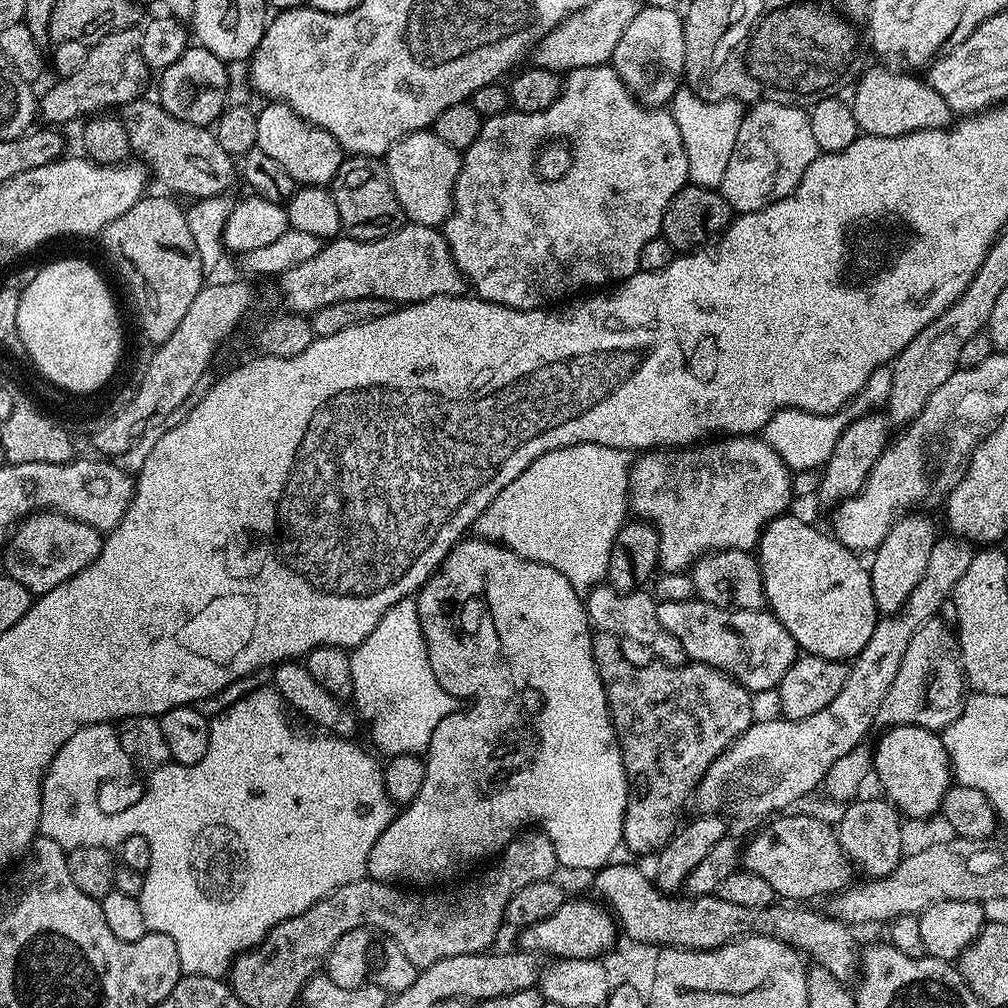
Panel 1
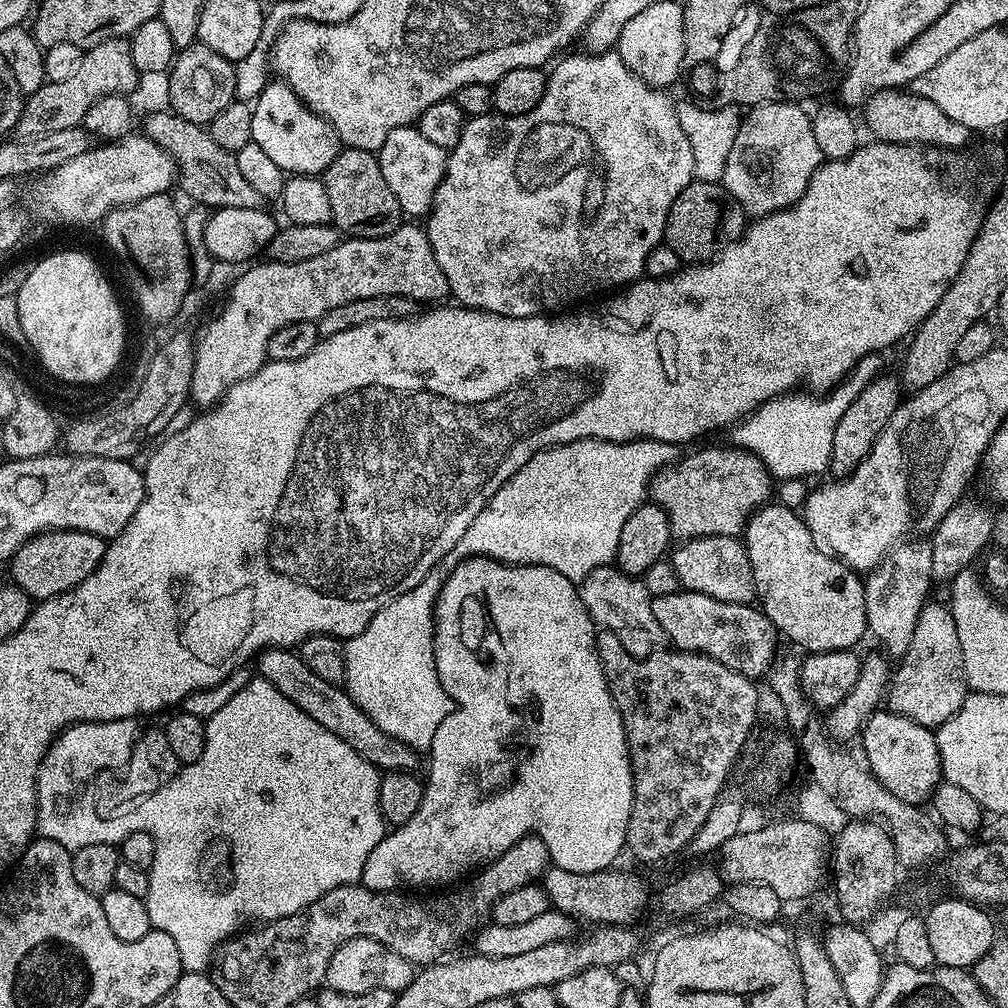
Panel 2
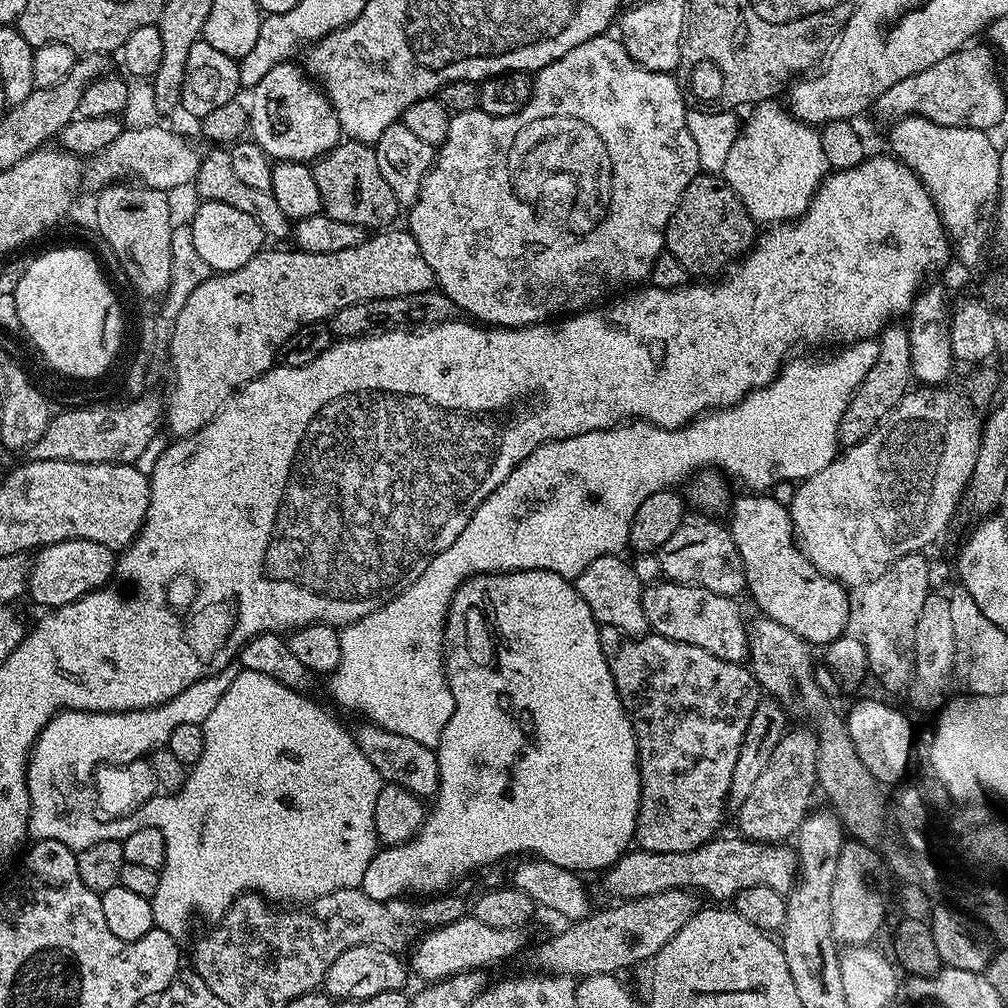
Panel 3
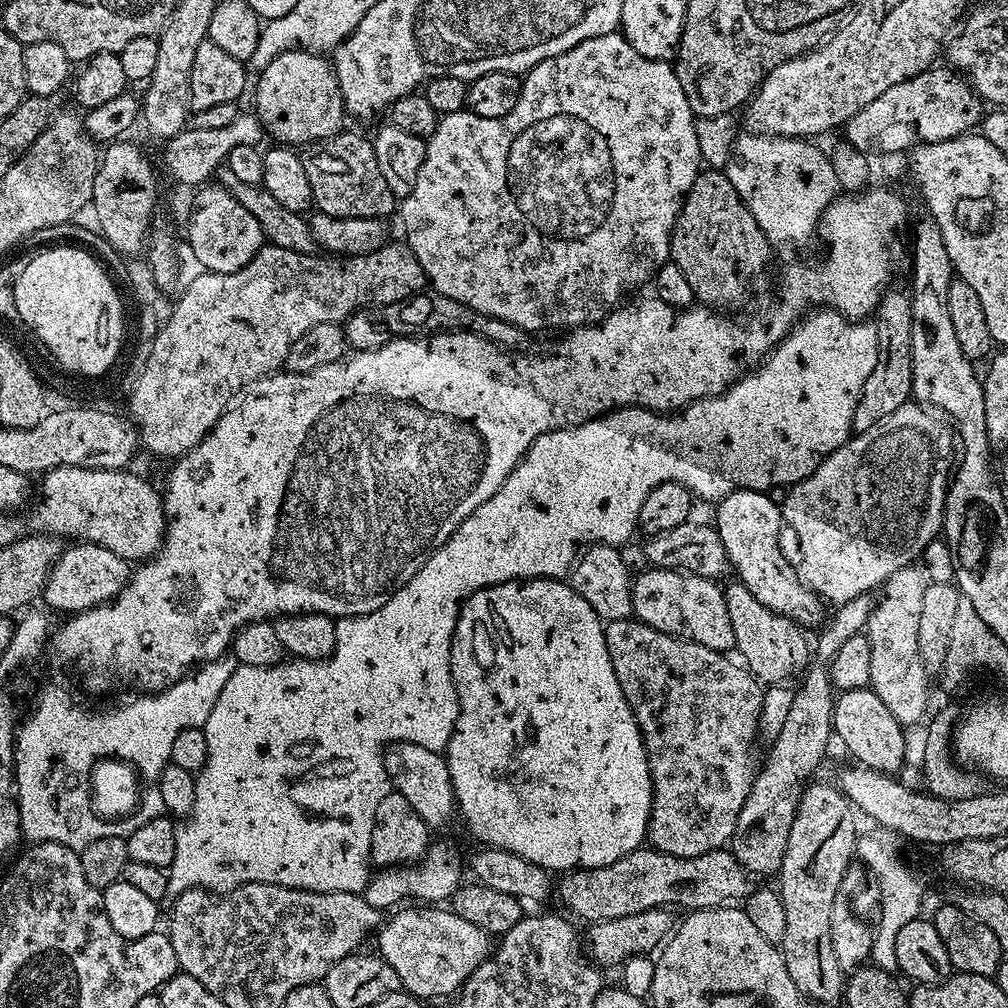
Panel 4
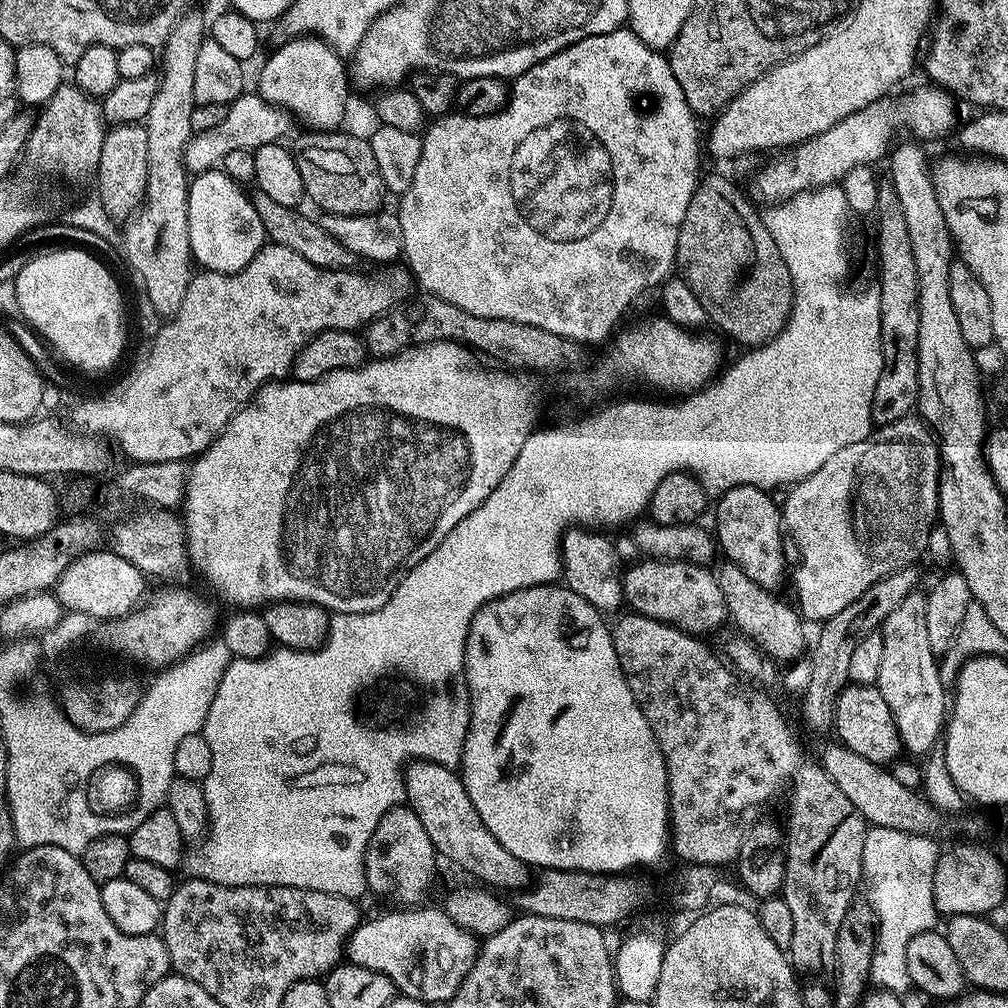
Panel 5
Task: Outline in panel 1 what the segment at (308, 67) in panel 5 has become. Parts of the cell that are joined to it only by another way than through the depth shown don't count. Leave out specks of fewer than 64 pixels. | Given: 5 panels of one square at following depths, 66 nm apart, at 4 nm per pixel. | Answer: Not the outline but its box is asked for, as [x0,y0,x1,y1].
[256,102,346,186]

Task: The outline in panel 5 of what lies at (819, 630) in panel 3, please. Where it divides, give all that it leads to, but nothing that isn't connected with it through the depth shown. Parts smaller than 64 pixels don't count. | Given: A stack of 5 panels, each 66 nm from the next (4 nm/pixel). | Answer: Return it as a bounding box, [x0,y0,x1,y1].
[714,486,786,590]

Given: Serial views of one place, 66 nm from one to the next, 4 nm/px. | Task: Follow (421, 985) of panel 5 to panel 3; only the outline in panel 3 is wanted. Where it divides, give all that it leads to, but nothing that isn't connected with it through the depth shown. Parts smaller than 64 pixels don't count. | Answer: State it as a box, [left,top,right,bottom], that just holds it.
[410,914,528,982]

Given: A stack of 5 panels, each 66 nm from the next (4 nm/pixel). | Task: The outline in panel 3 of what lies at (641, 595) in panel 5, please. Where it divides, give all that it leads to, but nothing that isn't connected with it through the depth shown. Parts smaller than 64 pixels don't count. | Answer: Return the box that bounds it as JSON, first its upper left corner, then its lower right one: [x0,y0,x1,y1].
[642,578,748,664]

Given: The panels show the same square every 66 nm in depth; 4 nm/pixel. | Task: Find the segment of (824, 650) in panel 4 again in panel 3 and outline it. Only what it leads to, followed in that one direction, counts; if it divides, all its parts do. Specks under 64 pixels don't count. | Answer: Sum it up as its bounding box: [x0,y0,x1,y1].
[738,726,818,844]

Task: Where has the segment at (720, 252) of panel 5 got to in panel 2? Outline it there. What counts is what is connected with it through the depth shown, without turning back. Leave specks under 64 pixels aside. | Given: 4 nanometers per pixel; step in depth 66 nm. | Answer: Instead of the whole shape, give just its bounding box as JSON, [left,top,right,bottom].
[663,179,745,266]

